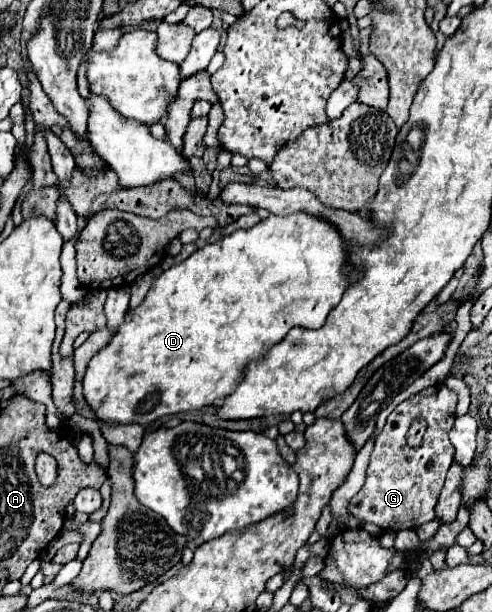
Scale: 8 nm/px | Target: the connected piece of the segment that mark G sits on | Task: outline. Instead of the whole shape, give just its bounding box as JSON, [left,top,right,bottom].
[348,384,458,530]

